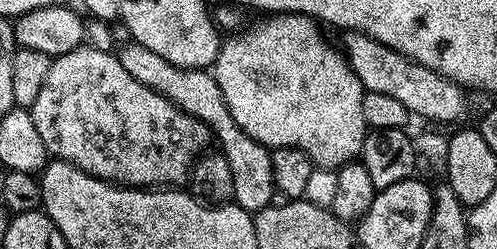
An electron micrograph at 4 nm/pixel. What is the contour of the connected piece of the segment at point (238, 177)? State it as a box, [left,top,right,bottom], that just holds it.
[118,41,272,213]

